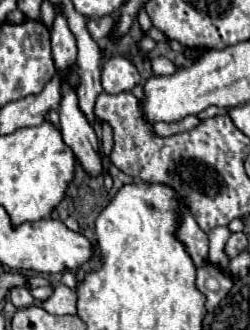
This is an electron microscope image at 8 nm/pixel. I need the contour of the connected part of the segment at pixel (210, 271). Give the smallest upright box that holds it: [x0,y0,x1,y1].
[195,263,233,311]

